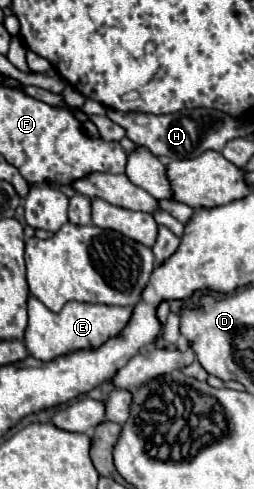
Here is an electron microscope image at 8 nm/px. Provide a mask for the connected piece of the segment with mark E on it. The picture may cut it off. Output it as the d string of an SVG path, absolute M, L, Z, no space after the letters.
M30 296L28 300L28 328L24 334L24 344L28 354L38 360L54 360L56 356L66 356L76 350L92 350L106 344L112 336L118 336L128 320L132 318L132 308L122 306L104 306L104 304L84 304L68 302L62 308L62 314L50 312L40 300Z

